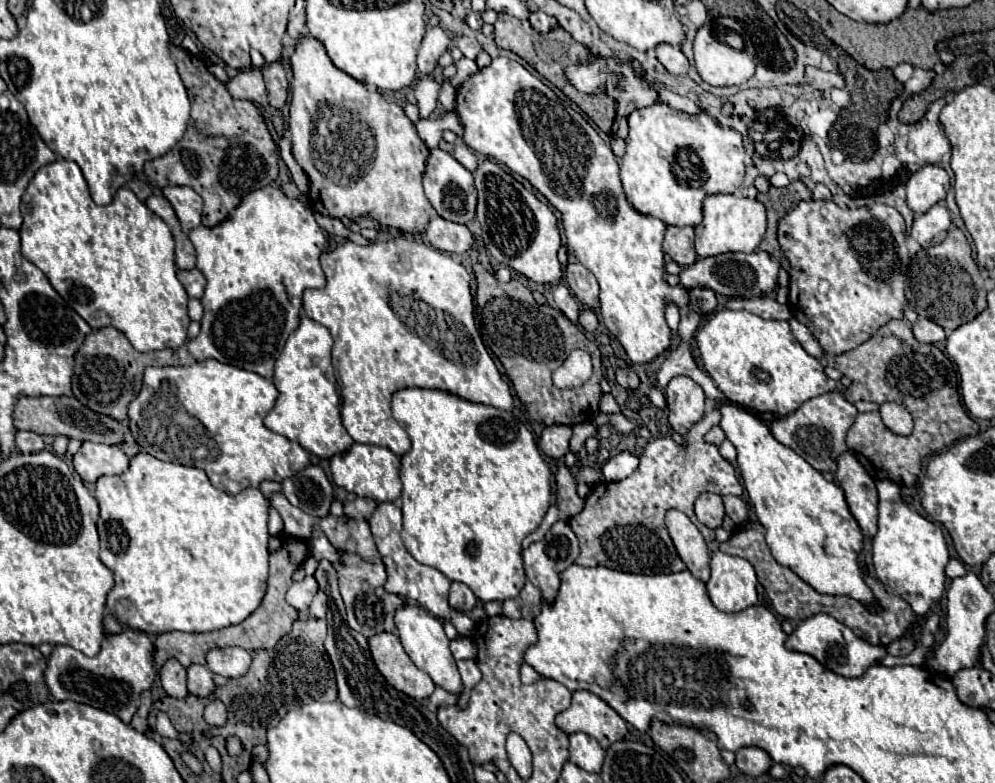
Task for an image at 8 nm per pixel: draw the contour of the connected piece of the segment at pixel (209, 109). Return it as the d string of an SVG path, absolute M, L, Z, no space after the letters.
M170 45L170 51L176 55L178 73L188 89L192 119L184 139L176 147L172 147L166 155L144 163L144 175L158 189L168 185L194 187L204 199L202 225L214 227L228 217L242 195L262 189L278 177L278 147L272 141L264 115L252 101L234 101L198 55L192 55L176 45Z

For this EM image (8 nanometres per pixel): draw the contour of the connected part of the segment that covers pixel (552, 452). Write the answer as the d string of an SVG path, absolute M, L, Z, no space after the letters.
M550 425L540 435L540 449L554 459L560 459L568 451L568 441L572 437L572 429L566 425Z

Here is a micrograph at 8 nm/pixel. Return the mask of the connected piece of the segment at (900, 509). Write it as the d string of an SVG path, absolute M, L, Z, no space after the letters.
M886 495L880 497L880 505L878 505L878 533L872 539L872 563L874 563L874 571L876 577L886 585L888 591L894 591L896 595L900 595L912 609L916 615L926 615L930 611L932 605L936 605L942 595L944 595L944 567L950 561L948 555L948 545L942 533L942 527L934 521L928 521L926 517L920 517L918 513L910 511L902 501L886 501Z

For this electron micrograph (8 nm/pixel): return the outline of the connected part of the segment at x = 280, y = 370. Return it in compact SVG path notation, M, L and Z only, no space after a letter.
M302 315L298 329L288 337L280 357L276 359L274 385L280 395L274 409L264 417L264 425L270 431L288 437L290 441L302 445L308 453L324 459L348 451L354 443L340 423L340 395L336 389L330 349L330 331Z

